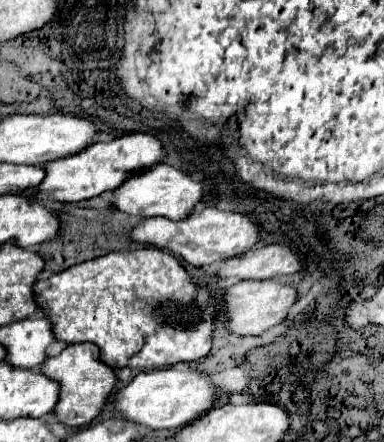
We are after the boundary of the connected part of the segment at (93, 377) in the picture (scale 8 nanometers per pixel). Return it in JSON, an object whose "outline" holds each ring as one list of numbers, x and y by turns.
{"outline":[[71,344,61,354,47,358,41,372,49,374,49,378,61,384,61,398,55,406,55,414,67,426,89,426,101,414,103,406,107,406,115,396,117,374,113,368,101,362,99,348,95,344]]}

